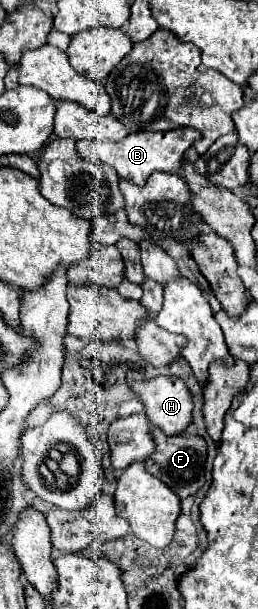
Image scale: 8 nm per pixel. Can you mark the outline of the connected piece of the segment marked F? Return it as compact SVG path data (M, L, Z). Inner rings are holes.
M152 427L152 437L156 443L156 449L150 457L146 457L144 467L148 473L164 481L180 499L194 495L204 485L204 461L206 461L206 443L200 435L190 433L176 433L176 435L164 435L162 429Z

